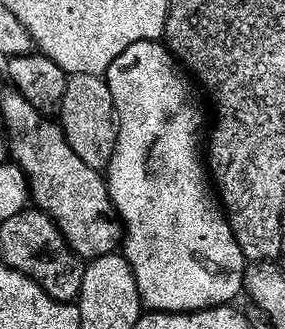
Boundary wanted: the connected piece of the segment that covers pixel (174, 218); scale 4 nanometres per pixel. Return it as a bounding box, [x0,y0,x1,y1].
[106,40,246,312]

